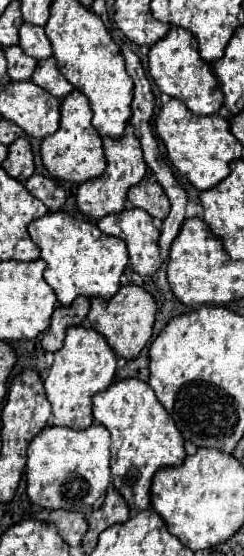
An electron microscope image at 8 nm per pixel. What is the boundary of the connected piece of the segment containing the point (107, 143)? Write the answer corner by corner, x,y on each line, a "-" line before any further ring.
128,125
126,127
126,133
122,139
110,139
110,137
104,137
104,151
106,151
106,161
108,161
108,167
102,175
102,179
92,179
92,181
86,181
78,187
78,193
76,193
76,205
78,209
98,221
98,217
106,217
110,213
120,213
126,205
126,193
130,187
138,185
144,175
146,175
146,163
142,159
142,151
140,151
140,143
138,139
134,137
134,127

